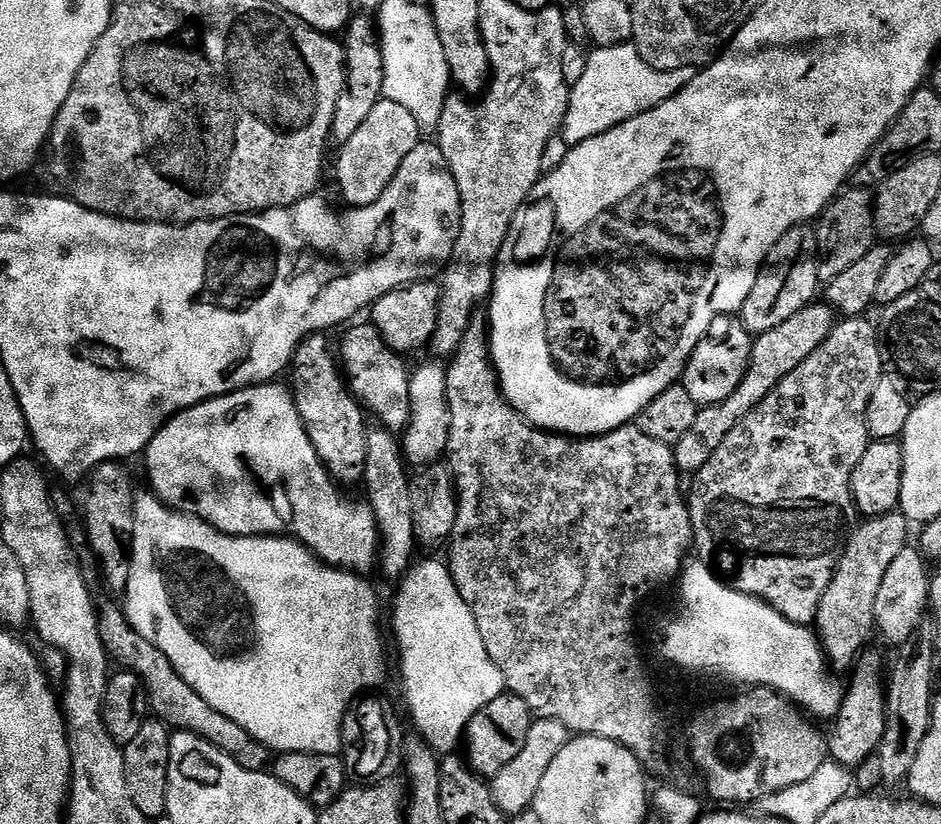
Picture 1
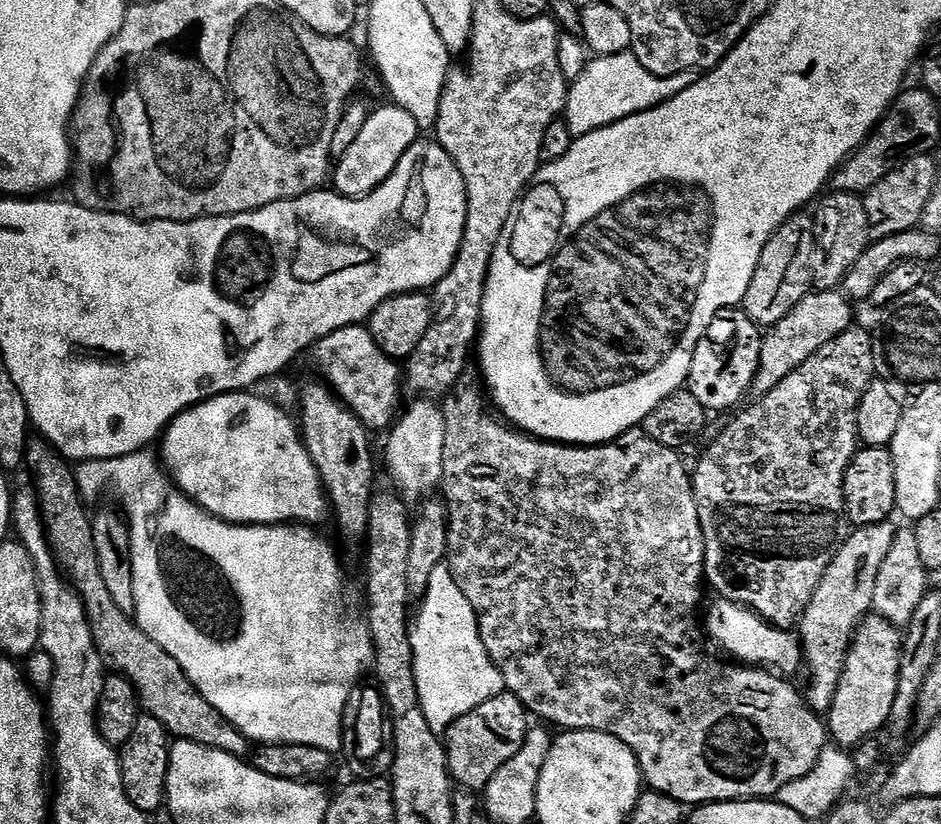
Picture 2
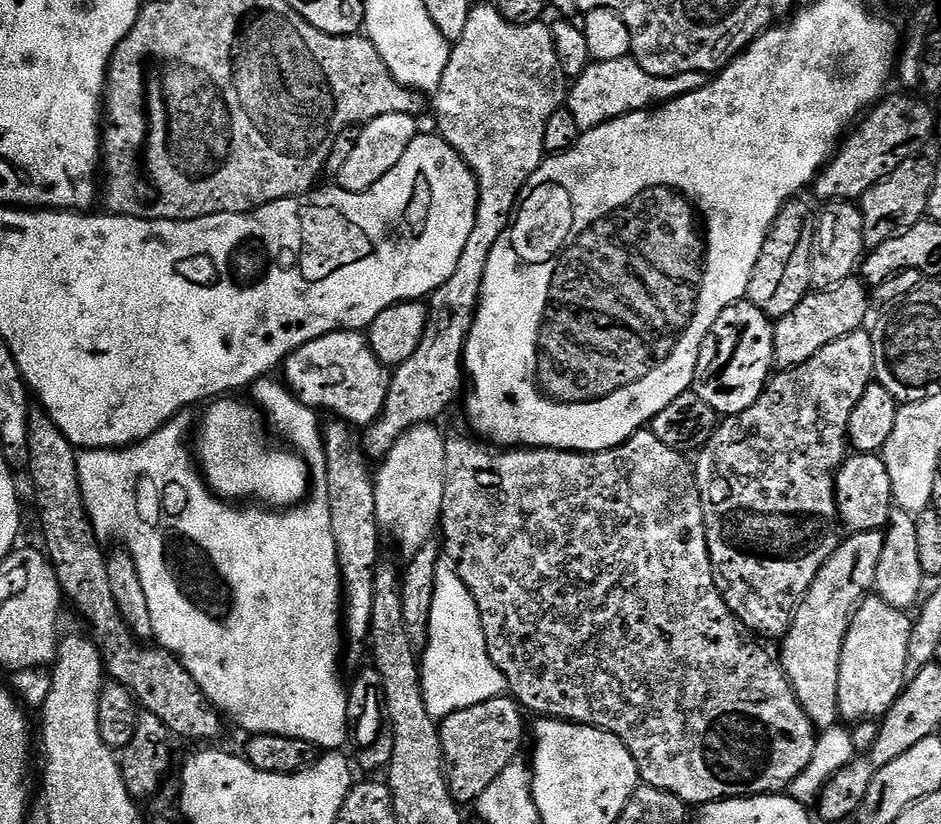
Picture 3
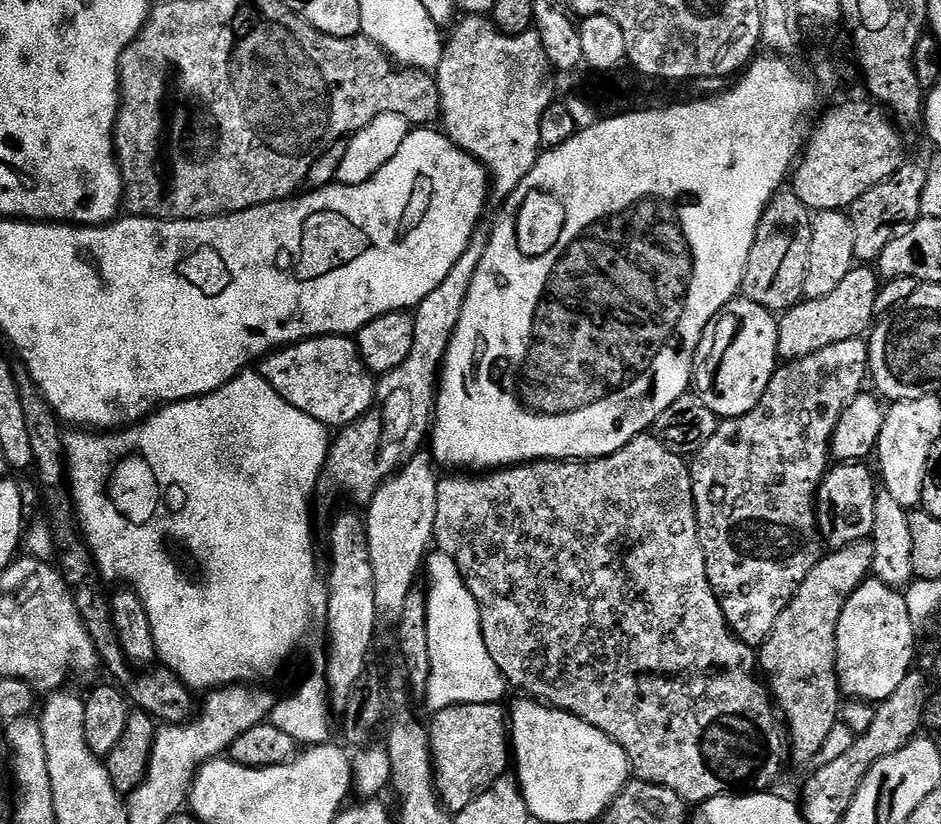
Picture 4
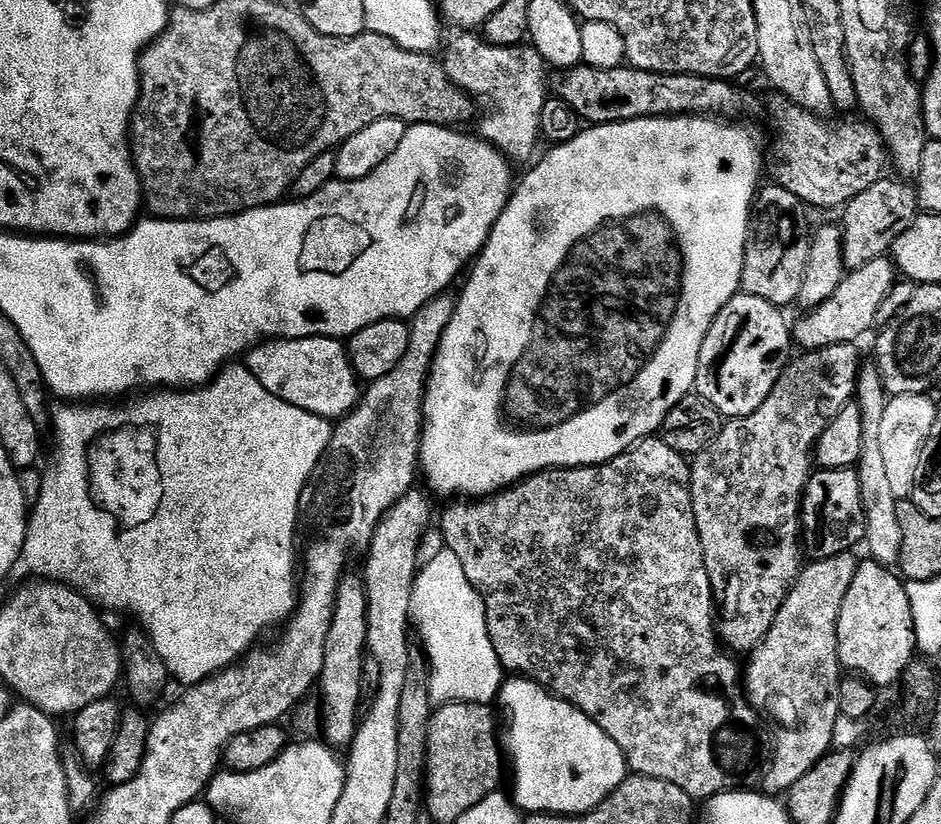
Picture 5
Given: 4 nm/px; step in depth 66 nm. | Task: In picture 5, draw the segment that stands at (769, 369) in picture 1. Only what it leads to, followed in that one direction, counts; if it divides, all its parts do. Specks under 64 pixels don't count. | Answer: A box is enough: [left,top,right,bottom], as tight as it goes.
[794,256,898,352]

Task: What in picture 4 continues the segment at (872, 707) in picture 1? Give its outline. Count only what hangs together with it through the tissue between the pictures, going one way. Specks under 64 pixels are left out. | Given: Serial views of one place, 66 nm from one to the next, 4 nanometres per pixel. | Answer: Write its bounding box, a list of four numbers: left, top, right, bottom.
[836,578,918,702]

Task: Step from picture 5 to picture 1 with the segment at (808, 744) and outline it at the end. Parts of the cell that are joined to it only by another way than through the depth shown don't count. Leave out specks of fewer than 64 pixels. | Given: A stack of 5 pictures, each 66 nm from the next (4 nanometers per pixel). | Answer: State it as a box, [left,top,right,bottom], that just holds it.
[814,510,910,673]

